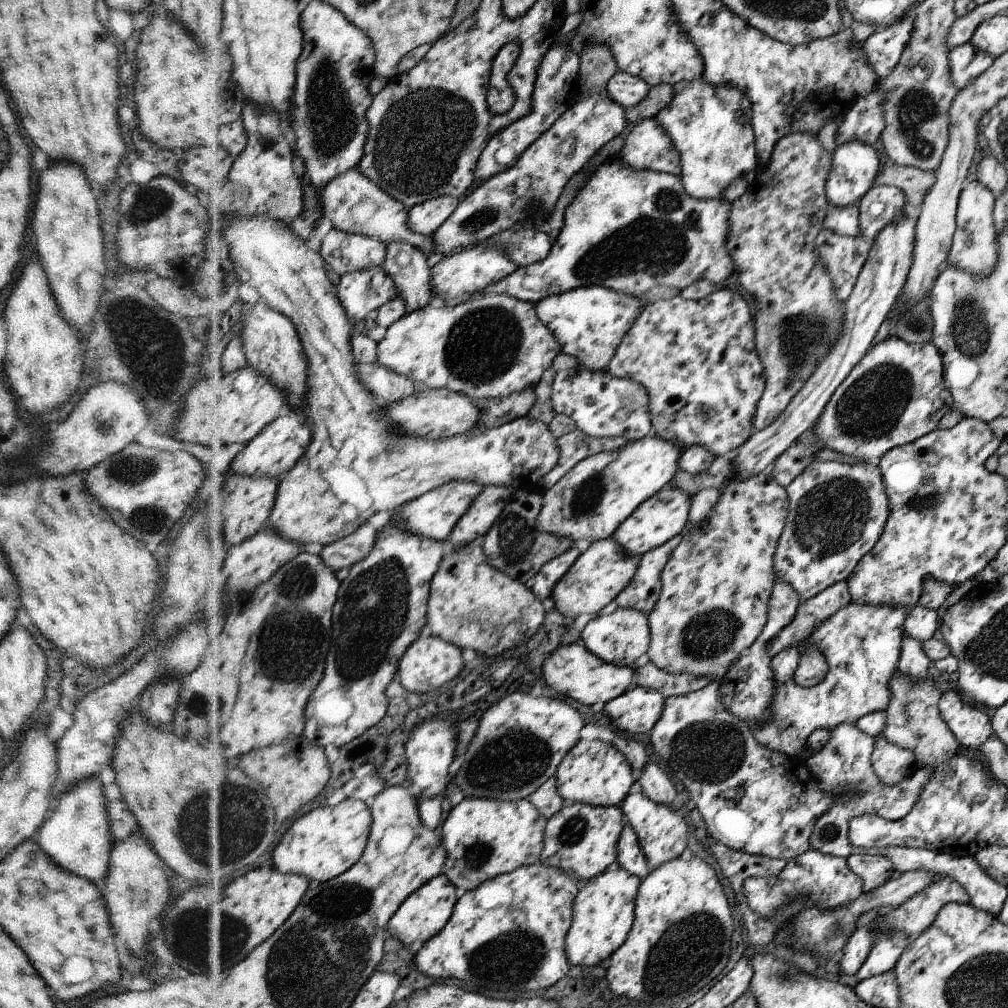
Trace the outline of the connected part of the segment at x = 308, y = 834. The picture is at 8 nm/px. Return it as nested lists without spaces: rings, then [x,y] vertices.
[[[346,798],[339,805],[318,808],[293,822],[267,861],[283,873],[294,873],[307,876],[312,882],[327,883],[350,870],[364,856],[373,822],[373,810],[364,799]]]

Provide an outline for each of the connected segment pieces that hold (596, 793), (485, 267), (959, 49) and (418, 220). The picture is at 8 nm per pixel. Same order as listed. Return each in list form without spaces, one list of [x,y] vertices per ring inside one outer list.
[[[582,739],[574,745],[574,754],[562,763],[562,770],[555,774],[558,790],[566,803],[582,803],[595,807],[618,807],[635,788],[632,767],[628,759],[612,744],[601,740]]]
[[[486,244],[476,245],[446,256],[433,267],[433,291],[446,304],[458,306],[460,303],[476,298],[475,295],[482,293],[489,285],[510,276],[518,267],[499,247]]]
[[[970,41],[955,46],[949,52],[949,65],[953,83],[958,90],[969,80],[985,72],[993,64],[993,56],[985,50],[977,49]]]
[[[442,195],[416,205],[410,211],[411,227],[420,234],[435,235],[457,212],[459,206],[460,199],[454,195]]]

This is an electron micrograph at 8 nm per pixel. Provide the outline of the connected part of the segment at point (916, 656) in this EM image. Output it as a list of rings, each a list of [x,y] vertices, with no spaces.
[[[905,635],[901,642],[901,656],[897,662],[898,671],[913,678],[913,681],[928,676],[931,660],[924,652],[923,642]]]

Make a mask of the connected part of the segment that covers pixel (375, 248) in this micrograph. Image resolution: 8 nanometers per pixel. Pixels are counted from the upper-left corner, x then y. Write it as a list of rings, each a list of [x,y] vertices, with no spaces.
[[[338,228],[324,239],[321,250],[329,268],[341,276],[384,267],[389,246],[378,237],[352,234]]]

